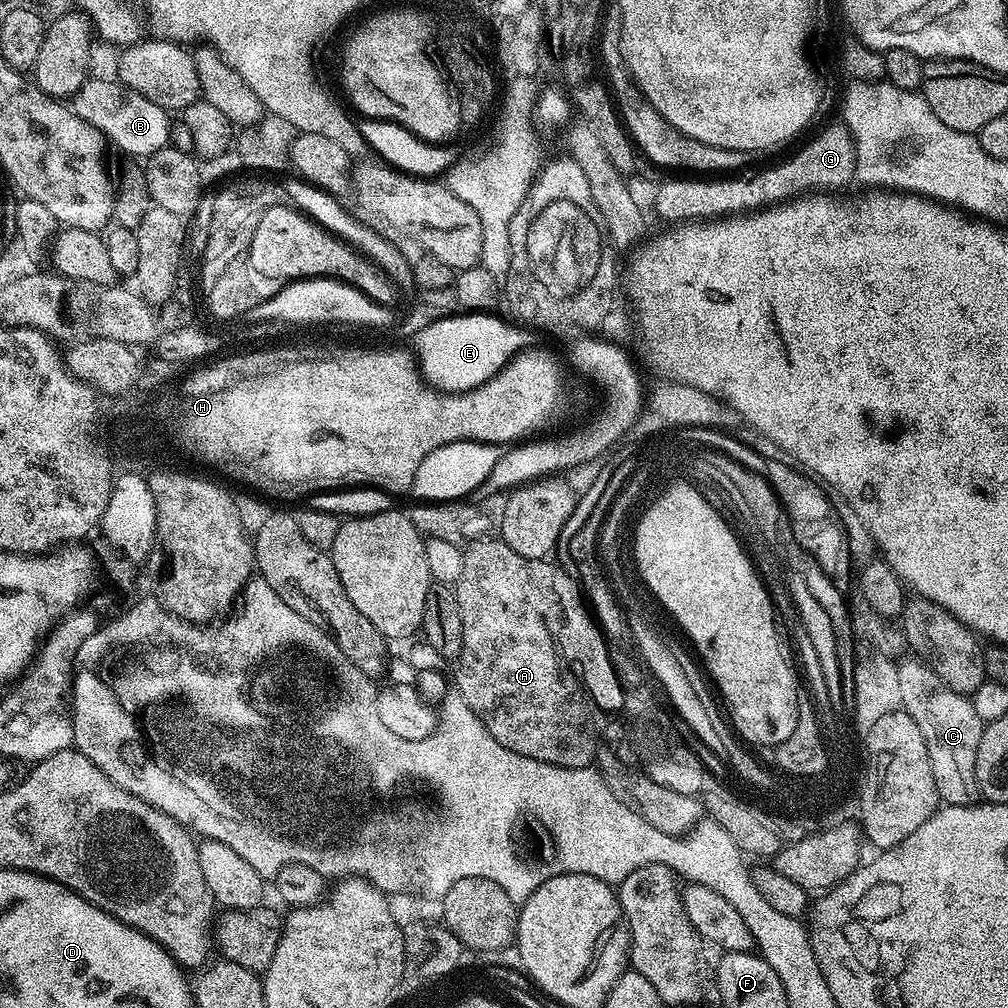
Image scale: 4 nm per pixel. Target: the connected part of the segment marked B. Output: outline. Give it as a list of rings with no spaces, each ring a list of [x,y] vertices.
[[[95,78],[85,80],[80,91],[70,100],[70,107],[76,116],[99,130],[104,135],[105,141],[112,143],[113,140],[122,151],[129,152],[132,155],[129,157],[147,158],[158,150],[169,147],[169,113],[163,108],[154,106],[150,98],[142,98],[142,94],[130,90],[115,79],[112,80],[95,80]]]

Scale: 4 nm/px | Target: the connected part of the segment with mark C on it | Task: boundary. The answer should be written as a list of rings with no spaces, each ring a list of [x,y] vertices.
[[[919,658],[904,664],[898,690],[899,707],[918,722],[918,730],[922,730],[922,738],[926,738],[930,770],[934,770],[934,786],[941,801],[961,808],[976,804],[981,799],[976,781],[978,742],[982,742],[986,724],[978,718],[971,699],[965,693],[950,690],[950,686],[946,686],[946,682]]]

